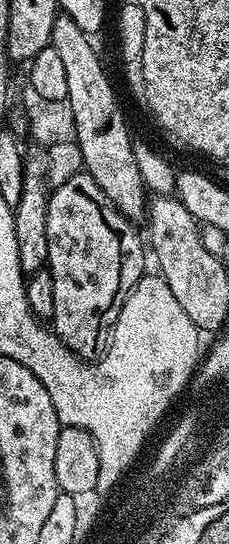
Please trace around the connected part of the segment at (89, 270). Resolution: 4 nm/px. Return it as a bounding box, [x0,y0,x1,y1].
[46,172,148,360]

